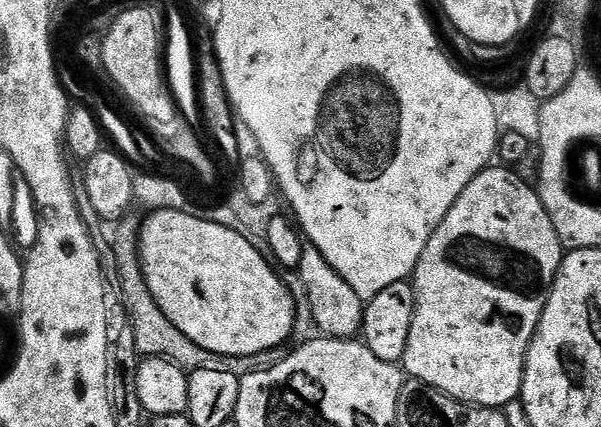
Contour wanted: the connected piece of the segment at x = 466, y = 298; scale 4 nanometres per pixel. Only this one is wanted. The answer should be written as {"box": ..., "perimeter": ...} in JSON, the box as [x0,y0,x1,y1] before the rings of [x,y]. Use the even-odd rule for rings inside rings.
{"box":[401,165,565,409],"perimeter":[[[492,165],[482,171],[472,183],[457,197],[453,209],[435,229],[429,245],[421,253],[419,263],[415,266],[413,286],[415,288],[415,316],[413,329],[409,331],[409,345],[405,349],[405,357],[401,364],[402,370],[408,376],[423,382],[424,388],[440,391],[462,403],[469,403],[473,407],[493,407],[502,409],[510,403],[516,402],[523,394],[523,374],[527,364],[527,350],[535,336],[537,325],[541,321],[541,313],[547,304],[547,295],[551,291],[551,284],[555,282],[555,275],[563,264],[565,244],[559,238],[557,229],[545,209],[543,200],[540,199],[538,190],[531,187],[523,179],[515,176],[514,170],[503,165]]]}

